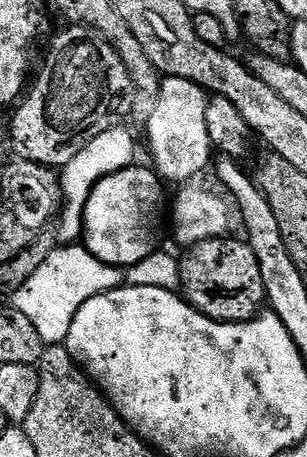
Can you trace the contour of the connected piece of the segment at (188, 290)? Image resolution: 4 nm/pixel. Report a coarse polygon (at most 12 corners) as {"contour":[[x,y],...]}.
{"contour":[[247,239],[203,240],[179,257],[184,299],[226,324],[266,297]]}

